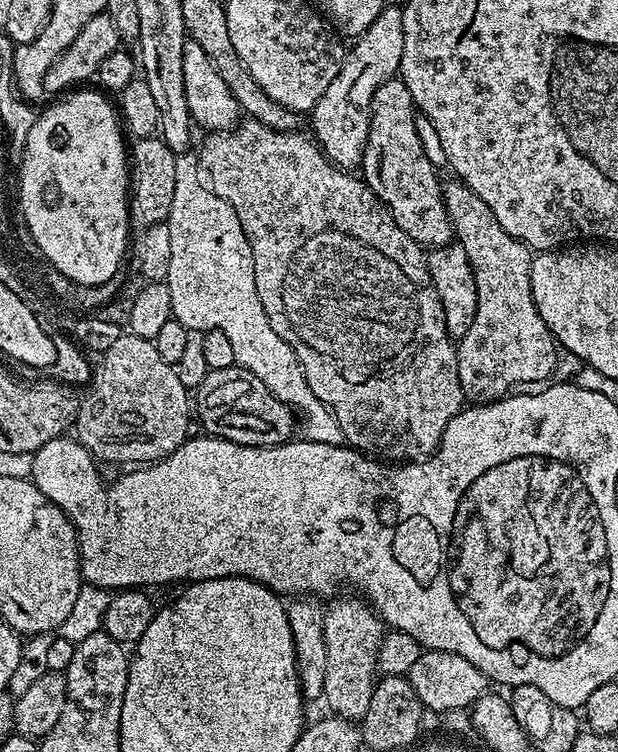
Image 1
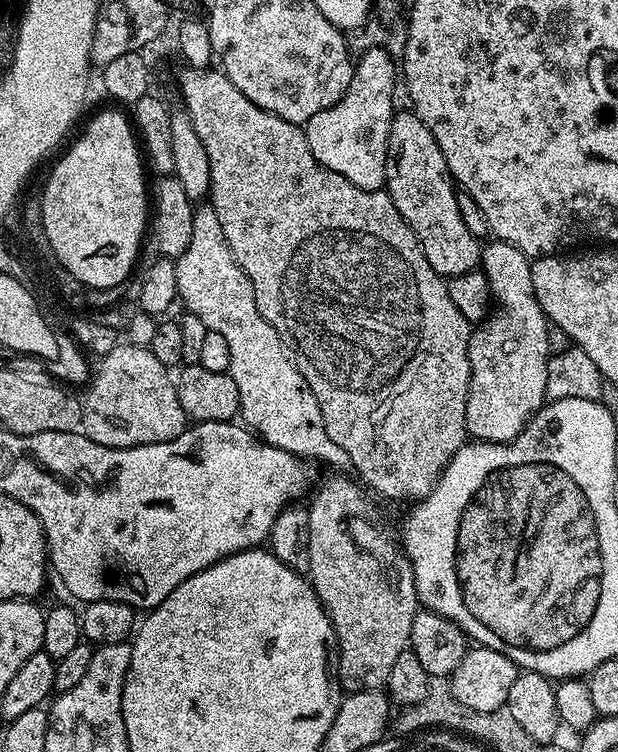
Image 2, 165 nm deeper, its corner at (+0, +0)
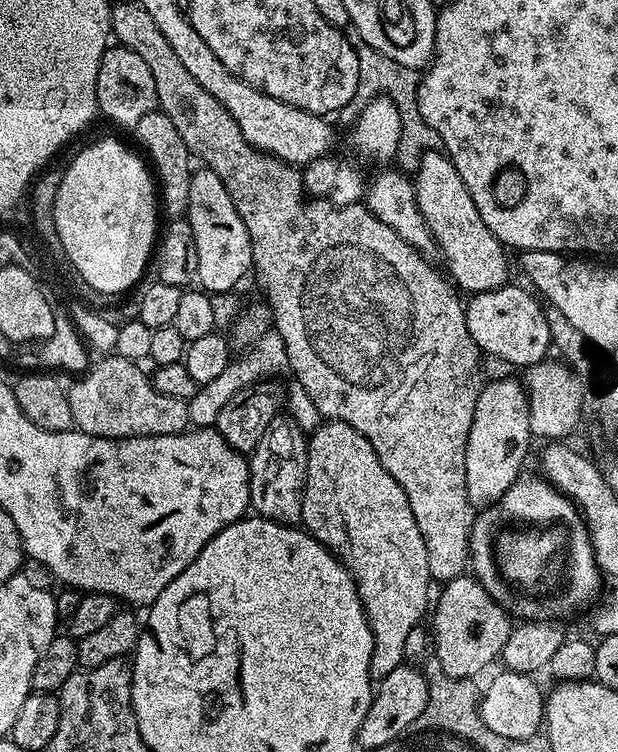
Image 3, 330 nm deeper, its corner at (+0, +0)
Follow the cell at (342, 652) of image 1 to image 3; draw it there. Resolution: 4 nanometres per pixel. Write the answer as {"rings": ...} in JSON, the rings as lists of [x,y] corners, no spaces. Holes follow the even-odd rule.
{"rings":[[[337,420],[321,423],[315,432],[308,436],[308,469],[302,498],[302,524],[319,544],[325,544],[334,555],[340,557],[344,569],[356,582],[356,589],[368,619],[374,638],[370,670],[375,681],[390,674],[405,659],[406,637],[410,630],[421,626],[422,618],[429,611],[428,584],[432,580],[426,542],[418,522],[414,522],[414,510],[406,499],[406,490],[390,478],[390,470],[378,462],[374,446],[354,426]]]}

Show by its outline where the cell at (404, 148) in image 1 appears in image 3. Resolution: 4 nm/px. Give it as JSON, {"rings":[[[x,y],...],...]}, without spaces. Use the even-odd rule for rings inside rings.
{"rings":[[[428,150],[419,157],[418,163],[414,175],[416,205],[422,210],[422,218],[436,242],[439,255],[444,255],[443,267],[446,272],[448,267],[451,283],[464,294],[498,290],[509,283],[509,253],[490,226],[482,222],[478,206],[474,206],[474,198],[470,198],[470,190],[466,190],[466,182],[462,182],[451,160],[443,151]]]}

